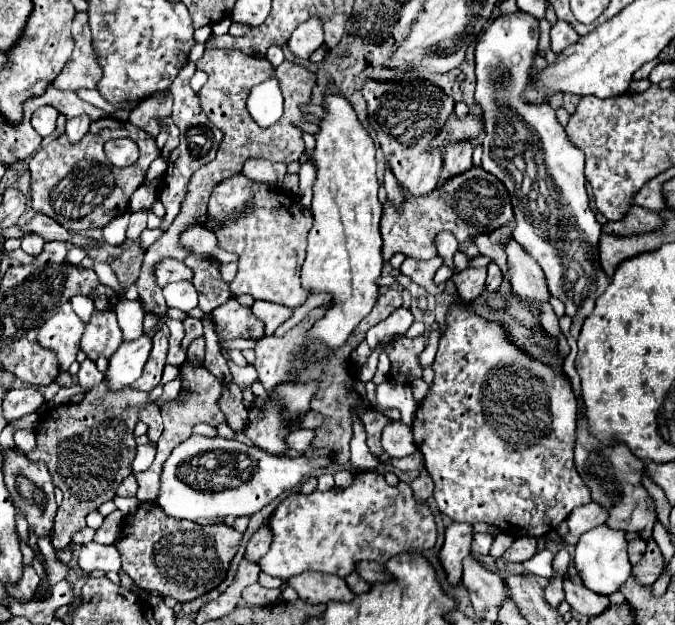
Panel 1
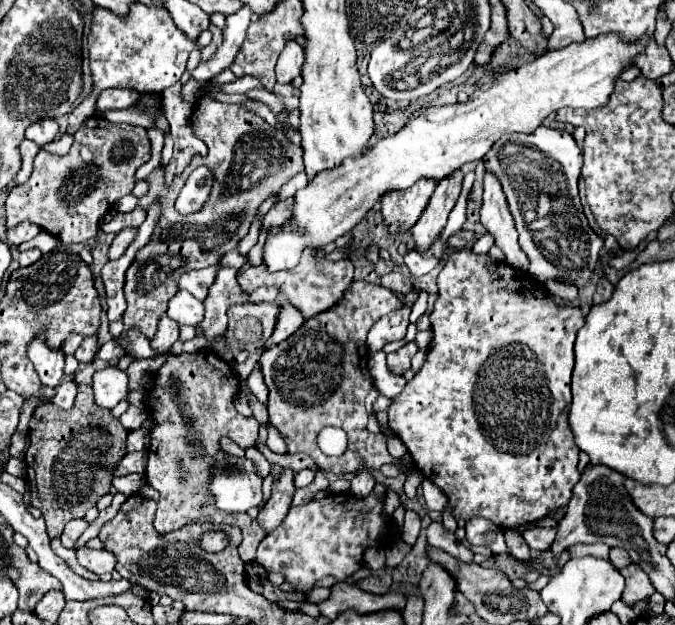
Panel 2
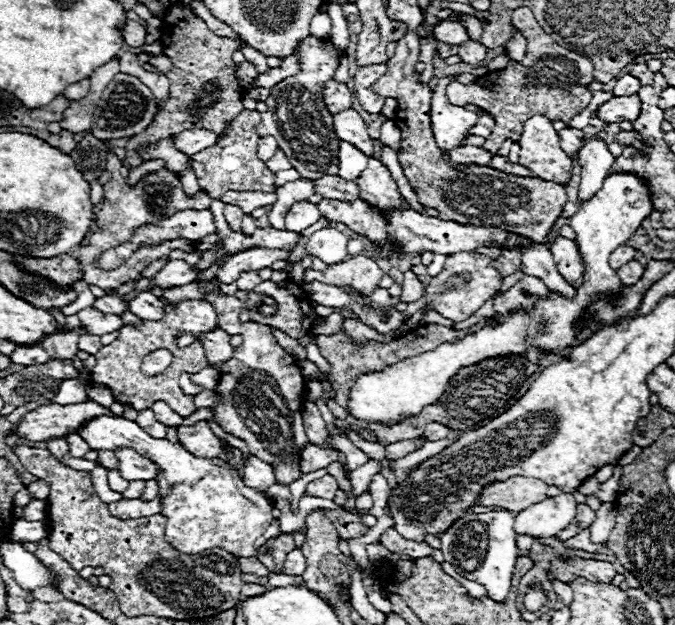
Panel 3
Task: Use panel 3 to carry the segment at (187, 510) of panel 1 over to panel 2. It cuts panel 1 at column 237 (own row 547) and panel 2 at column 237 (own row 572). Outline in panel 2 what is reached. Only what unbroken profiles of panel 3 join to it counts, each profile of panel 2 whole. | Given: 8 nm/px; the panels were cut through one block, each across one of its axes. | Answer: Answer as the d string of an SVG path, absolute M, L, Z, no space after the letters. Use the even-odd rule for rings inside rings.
M220 452L212 468L210 490L216 506L226 512L246 512L262 502L262 478L248 458L234 458Z

